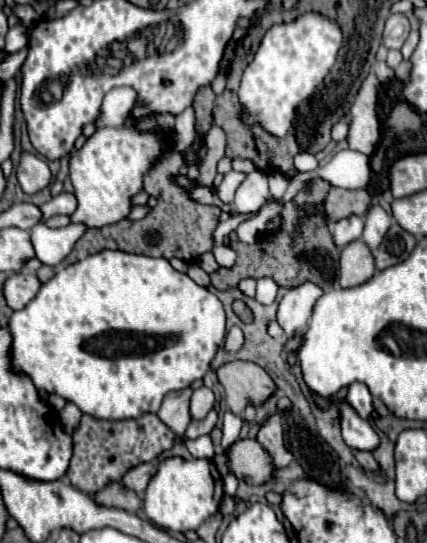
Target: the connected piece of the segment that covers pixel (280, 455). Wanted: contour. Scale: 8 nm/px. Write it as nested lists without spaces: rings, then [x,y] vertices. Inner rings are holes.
[[[272,415],[272,417],[262,425],[262,429],[260,429],[260,433],[258,433],[258,443],[272,455],[276,469],[282,469],[282,467],[290,465],[292,459],[294,459],[292,453],[286,451],[282,435],[284,435],[284,431],[282,431],[280,417],[278,417],[278,415]]]

